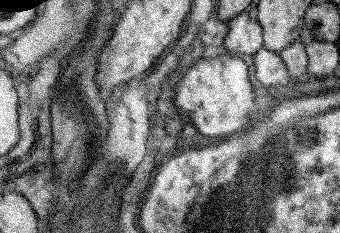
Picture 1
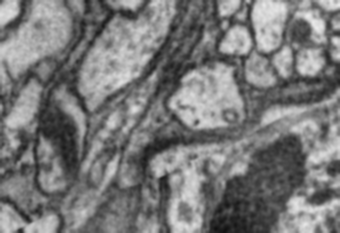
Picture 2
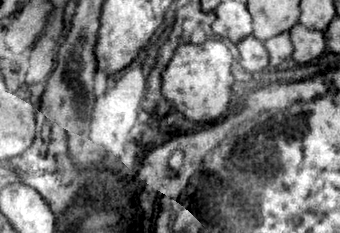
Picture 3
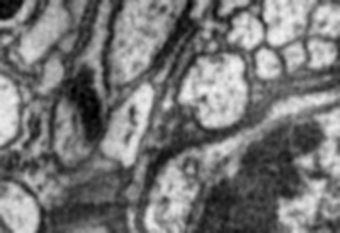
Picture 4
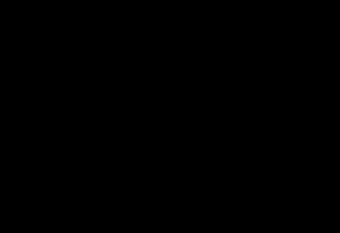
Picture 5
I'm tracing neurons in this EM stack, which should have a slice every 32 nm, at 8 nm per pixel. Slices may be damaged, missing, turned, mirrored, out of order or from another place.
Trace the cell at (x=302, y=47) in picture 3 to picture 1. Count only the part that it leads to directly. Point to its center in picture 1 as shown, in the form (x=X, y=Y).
(x=322, y=58)

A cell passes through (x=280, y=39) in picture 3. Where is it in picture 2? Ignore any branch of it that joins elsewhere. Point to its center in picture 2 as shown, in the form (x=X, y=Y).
(x=283, y=61)

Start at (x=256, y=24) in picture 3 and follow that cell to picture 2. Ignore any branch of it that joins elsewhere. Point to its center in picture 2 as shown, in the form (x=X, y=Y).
(x=268, y=17)

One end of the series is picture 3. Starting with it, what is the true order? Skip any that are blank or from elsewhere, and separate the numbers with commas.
3, 4, 1, 2

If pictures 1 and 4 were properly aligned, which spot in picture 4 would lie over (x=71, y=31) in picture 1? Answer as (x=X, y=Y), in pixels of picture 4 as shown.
(x=71, y=30)

